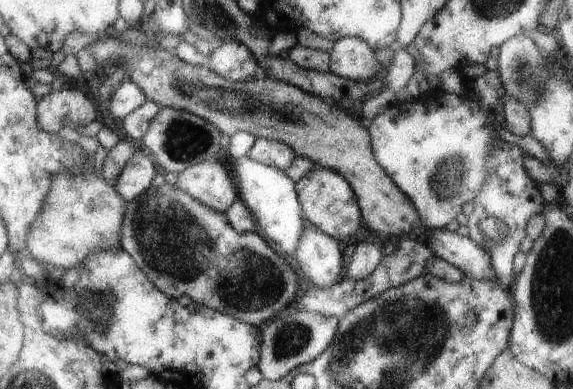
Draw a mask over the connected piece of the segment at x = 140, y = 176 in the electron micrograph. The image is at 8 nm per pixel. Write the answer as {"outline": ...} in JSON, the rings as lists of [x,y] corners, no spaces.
{"outline":[[[139,146],[131,159],[125,163],[113,189],[121,199],[129,202],[151,186],[151,179],[156,174],[155,167],[145,151]]]}

